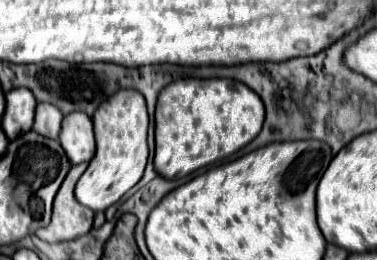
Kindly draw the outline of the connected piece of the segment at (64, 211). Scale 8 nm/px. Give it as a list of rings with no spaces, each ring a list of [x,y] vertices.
[[[81,163],[73,165],[71,171],[67,173],[53,203],[51,223],[35,231],[39,239],[49,243],[61,243],[69,239],[79,239],[81,235],[87,235],[93,229],[93,211],[75,199],[75,185],[81,173],[85,173],[85,169],[87,163]]]

